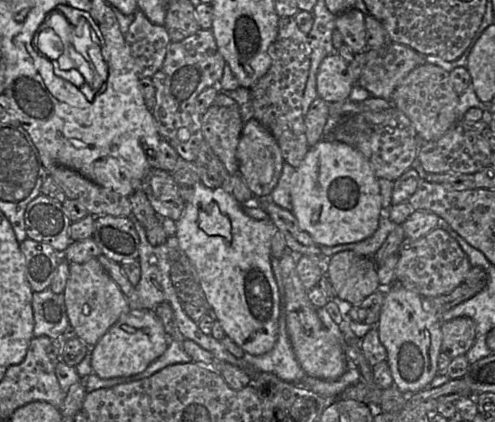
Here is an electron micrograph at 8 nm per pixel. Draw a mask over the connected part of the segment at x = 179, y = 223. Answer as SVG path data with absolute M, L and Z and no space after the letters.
M198 182L193 185L191 199L186 203L185 208L176 221L175 236L178 239L180 248L189 258L191 264L195 268L200 285L205 293L206 299L214 310L216 319L219 321L225 334L236 343L245 353L251 355L262 355L271 351L276 343L279 328L279 312L280 312L280 296L278 287L271 267L271 241L274 233L278 231L271 219L255 220L249 217L243 210L242 204L236 198L223 188L210 189Z

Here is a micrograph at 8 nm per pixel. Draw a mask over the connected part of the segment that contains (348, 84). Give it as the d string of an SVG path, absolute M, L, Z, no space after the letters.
M337 52L322 60L316 81L318 97L329 104L349 100L354 83L348 73L348 64Z

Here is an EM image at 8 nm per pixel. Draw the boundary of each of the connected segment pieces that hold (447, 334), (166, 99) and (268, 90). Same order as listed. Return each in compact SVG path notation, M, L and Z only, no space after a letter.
M460 316L442 322L441 352L451 359L462 356L472 347L475 341L476 325L468 316Z
M200 28L180 42L170 41L162 67L151 78L155 87L152 114L158 133L188 162L195 161L200 144L204 141L202 114L196 109L195 100L204 89L218 85L225 65L212 29Z
M279 17L278 34L269 47L271 66L250 89L253 118L267 128L276 139L284 161L294 168L302 163L309 145L302 114L303 93L307 83L311 46L294 17Z

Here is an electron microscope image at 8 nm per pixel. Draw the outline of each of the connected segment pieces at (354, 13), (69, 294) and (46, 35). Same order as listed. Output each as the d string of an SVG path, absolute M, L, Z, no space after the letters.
M351 8L337 15L336 29L342 35L344 44L356 55L366 51L365 14L357 8Z
M97 258L85 263L69 263L69 272L63 296L70 326L88 347L94 347L108 329L131 309L121 289Z
M52 11L37 29L33 45L52 62L57 76L75 85L88 101L93 101L108 78L108 67L102 56L99 37L84 17L73 26L61 12Z

